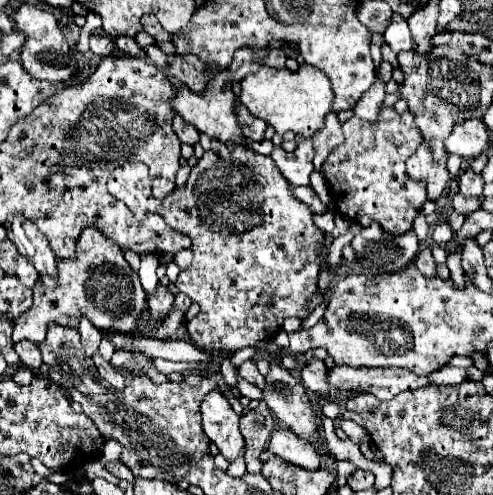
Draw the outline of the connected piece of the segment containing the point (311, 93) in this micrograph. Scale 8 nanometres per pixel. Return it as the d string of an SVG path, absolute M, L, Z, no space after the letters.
M306 63L300 65L300 69L294 73L288 69L262 67L258 73L248 75L242 81L240 93L242 105L250 109L254 117L272 125L278 135L294 131L296 135L304 137L314 137L320 131L320 127L324 127L324 117L332 111L332 99L334 91L324 71Z

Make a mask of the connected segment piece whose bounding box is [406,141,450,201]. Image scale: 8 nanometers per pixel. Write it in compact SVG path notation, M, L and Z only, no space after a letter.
M426 141L420 143L420 147L416 149L416 153L406 161L406 169L408 175L412 179L422 179L428 183L428 199L436 201L442 191L446 189L446 185L450 183L450 173L446 169L446 161L434 161L432 157L432 149L428 147Z

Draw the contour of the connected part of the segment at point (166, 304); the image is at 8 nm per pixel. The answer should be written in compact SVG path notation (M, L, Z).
M158 285L156 291L152 295L148 295L148 311L156 319L166 319L166 315L172 309L172 301L174 301L172 291L164 285Z

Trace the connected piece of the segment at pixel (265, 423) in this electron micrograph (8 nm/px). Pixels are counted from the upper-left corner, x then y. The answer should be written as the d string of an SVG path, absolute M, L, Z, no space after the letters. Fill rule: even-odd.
M260 401L260 405L240 417L240 431L246 439L246 465L248 471L260 473L260 453L266 449L270 433L274 431L274 415L268 411L268 405Z

